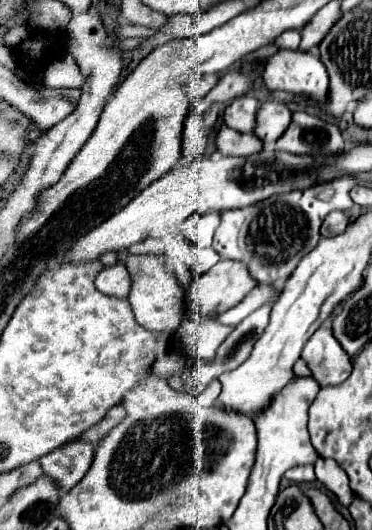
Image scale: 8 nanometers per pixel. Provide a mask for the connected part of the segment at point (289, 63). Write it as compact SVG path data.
M278 50L266 60L264 84L268 90L304 92L314 100L328 96L328 74L316 50Z

